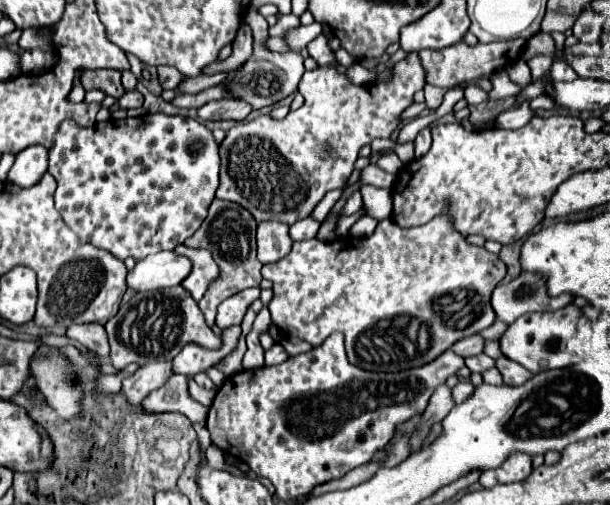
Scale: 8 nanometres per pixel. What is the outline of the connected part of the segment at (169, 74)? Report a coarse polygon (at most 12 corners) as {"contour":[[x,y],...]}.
{"contour":[[157,66],[161,88],[175,90],[181,72],[171,66]]}

